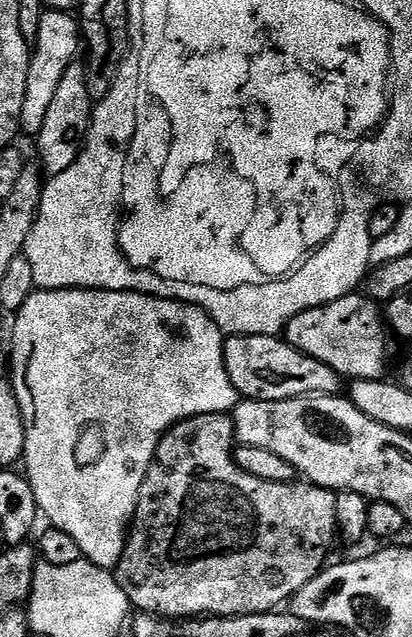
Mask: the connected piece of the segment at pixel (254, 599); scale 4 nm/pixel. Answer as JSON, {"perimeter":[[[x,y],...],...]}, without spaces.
{"perimeter":[[[228,413],[200,414],[181,423],[174,424],[167,436],[158,445],[154,461],[146,473],[146,481],[142,481],[142,489],[138,497],[135,516],[130,524],[128,542],[124,544],[124,552],[120,563],[114,568],[114,574],[122,593],[126,593],[129,604],[137,612],[146,615],[158,615],[161,619],[187,621],[193,617],[209,615],[253,615],[283,608],[325,566],[324,558],[328,550],[338,540],[338,524],[336,522],[337,492],[327,491],[324,487],[315,486],[307,481],[275,483],[262,481],[254,477],[236,464],[234,458],[234,428],[232,417]]]}

